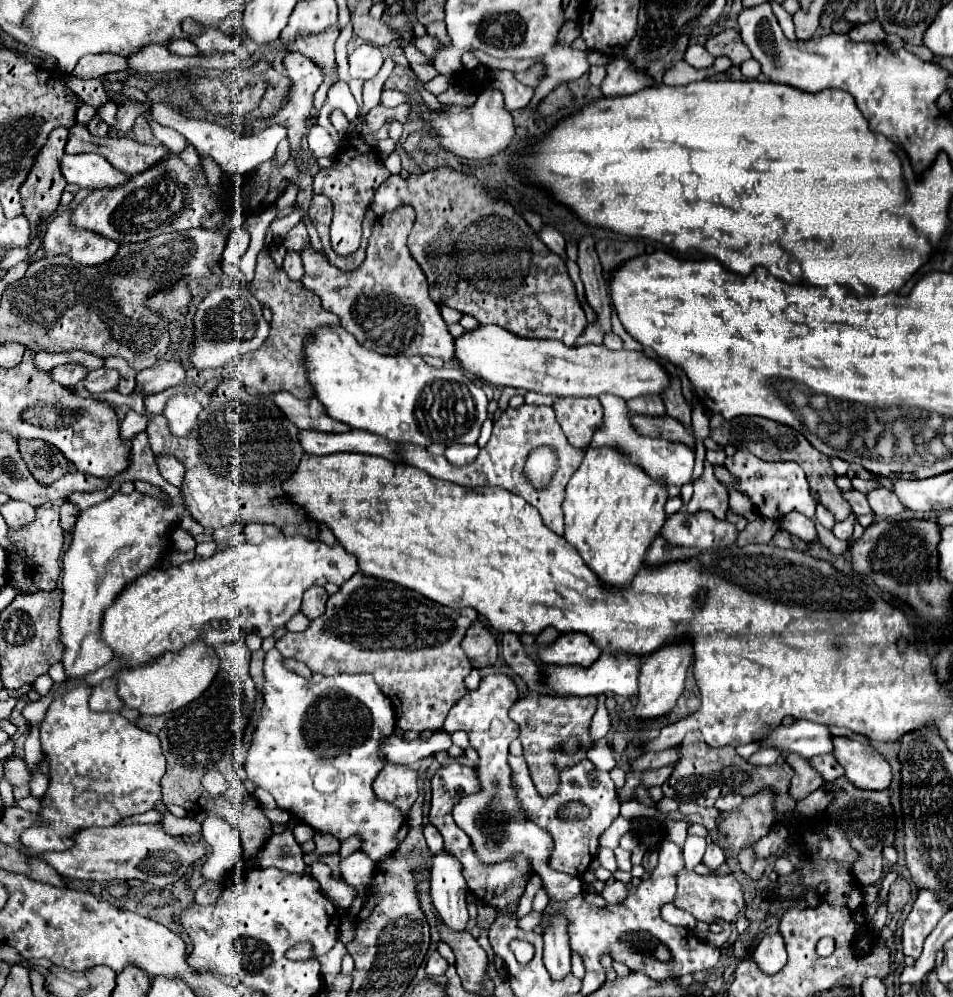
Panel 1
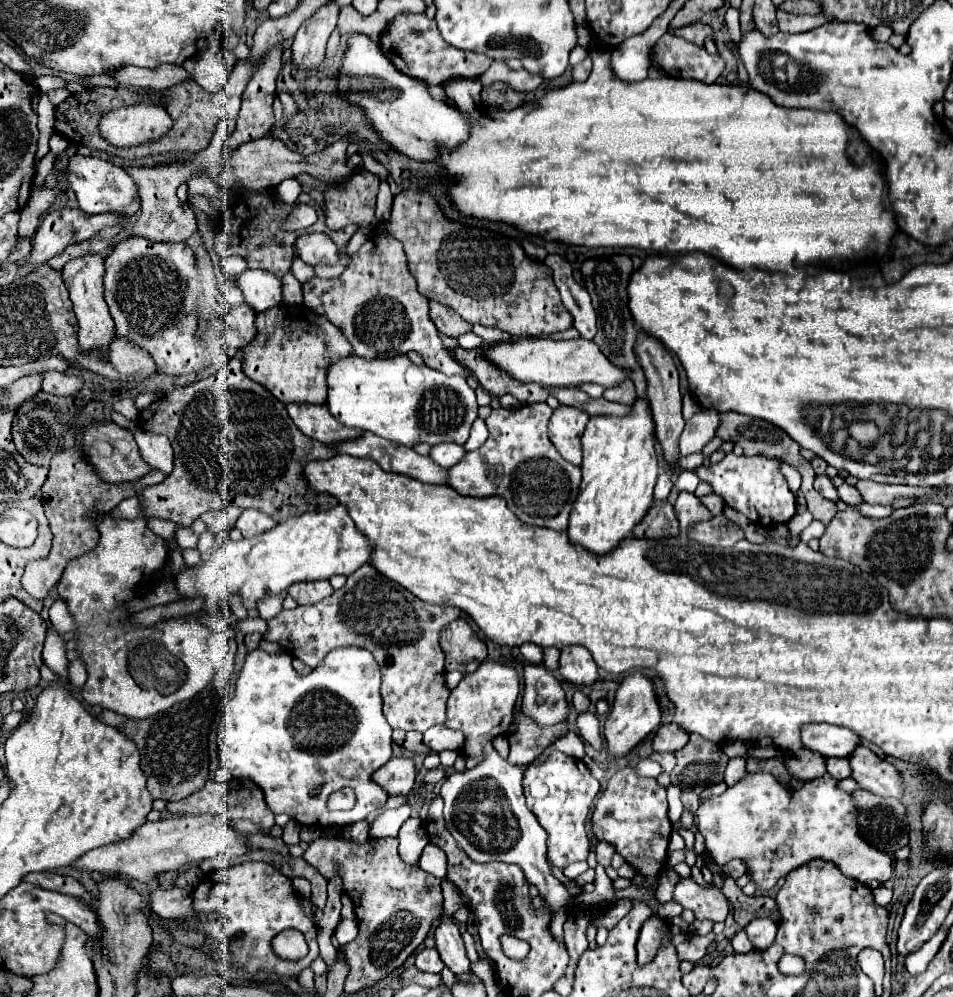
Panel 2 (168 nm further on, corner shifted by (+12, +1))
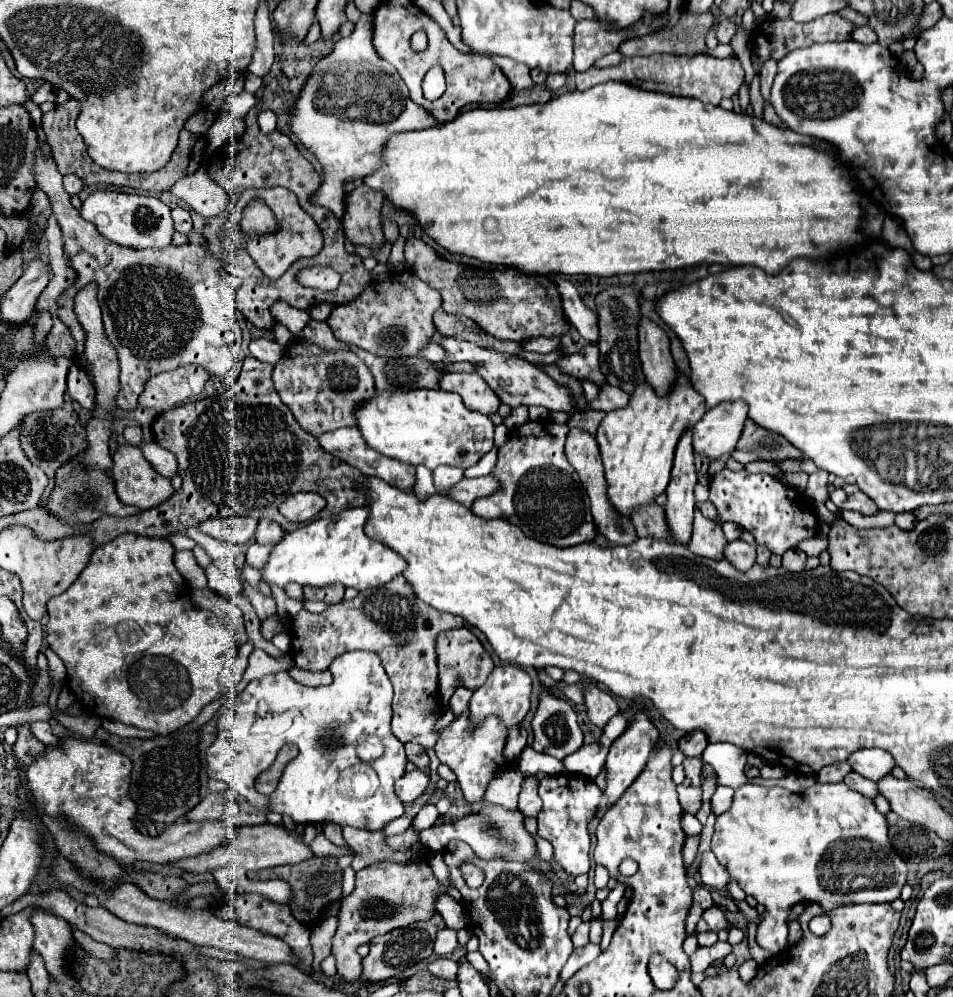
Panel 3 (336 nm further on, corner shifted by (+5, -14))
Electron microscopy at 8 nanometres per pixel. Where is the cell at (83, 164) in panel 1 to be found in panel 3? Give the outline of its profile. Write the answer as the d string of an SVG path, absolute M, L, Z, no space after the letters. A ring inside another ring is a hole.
M95 191L83 201L81 215L83 215L83 219L91 221L101 235L105 235L107 239L111 239L117 245L131 247L131 249L167 247L167 245L171 245L171 237L175 233L171 209L157 197L147 197L147 195Z

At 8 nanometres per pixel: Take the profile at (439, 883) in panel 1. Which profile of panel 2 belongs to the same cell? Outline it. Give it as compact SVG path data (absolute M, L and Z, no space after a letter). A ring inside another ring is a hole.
M442 910L438 918L438 926L434 930L434 940L436 940L436 950L442 958L442 962L460 978L468 978L470 972L470 962L466 958L464 942L460 938L460 930L456 922Z

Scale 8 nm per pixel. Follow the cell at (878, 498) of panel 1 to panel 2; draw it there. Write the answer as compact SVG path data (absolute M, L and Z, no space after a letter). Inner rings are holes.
M844 482L844 484L842 484L842 486L838 486L836 490L838 490L838 494L840 494L840 500L844 500L848 506L858 506L858 504L862 504L862 502L864 502L856 486L850 486L850 484L846 484L846 482Z

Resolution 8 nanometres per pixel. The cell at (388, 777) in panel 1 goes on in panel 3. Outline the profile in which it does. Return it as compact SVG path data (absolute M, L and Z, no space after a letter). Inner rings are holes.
M413 769L409 773L405 773L397 783L395 783L395 793L403 803L411 803L415 801L419 795L425 793L429 785L429 775L421 769Z

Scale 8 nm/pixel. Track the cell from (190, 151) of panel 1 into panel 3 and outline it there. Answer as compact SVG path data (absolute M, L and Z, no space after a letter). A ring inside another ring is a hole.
M175 207L173 211L171 211L171 217L173 217L173 221L175 221L175 229L179 231L179 233L189 233L193 227L191 227L191 215L189 215L189 211L187 209L183 209L183 207Z

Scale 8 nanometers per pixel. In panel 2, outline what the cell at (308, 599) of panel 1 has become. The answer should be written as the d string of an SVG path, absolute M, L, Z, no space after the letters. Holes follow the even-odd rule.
M328 580L314 582L314 584L292 584L288 594L298 602L298 604L316 604L330 596L334 590Z

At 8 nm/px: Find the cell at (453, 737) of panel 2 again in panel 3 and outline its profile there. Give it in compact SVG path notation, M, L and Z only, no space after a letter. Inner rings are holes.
M469 709L457 715L453 723L441 731L441 737L435 743L435 753L441 763L445 763L449 769L455 771L467 803L483 801L489 781L495 779L501 771L517 767L517 761L513 763L503 757L505 743L507 743L507 727L495 715L487 717L483 723L473 723L469 719Z

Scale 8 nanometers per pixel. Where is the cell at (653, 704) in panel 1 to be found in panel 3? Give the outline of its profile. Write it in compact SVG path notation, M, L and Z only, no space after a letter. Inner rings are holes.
M637 713L635 719L629 723L629 731L625 731L625 735L621 735L621 739L617 739L617 743L613 743L613 747L609 749L609 755L607 755L607 775L605 775L605 797L609 801L609 805L617 803L619 797L625 793L625 789L637 779L637 775L641 773L641 769L645 767L649 755L653 753L655 745L659 741L659 733L657 729L653 727L653 723L643 715L643 713Z

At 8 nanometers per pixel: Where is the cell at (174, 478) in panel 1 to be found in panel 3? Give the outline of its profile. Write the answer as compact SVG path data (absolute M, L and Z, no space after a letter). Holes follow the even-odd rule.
M157 443L141 445L141 451L143 451L145 459L149 459L149 463L155 467L157 473L165 475L167 479L171 479L177 473L177 459L171 451L159 447Z

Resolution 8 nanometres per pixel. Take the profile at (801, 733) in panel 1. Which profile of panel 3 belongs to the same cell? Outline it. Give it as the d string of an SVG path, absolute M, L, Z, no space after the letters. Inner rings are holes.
M883 749L857 751L857 753L853 753L849 757L849 763L853 763L853 771L857 771L859 775L863 775L863 777L867 777L871 781L883 779L895 767L895 759Z

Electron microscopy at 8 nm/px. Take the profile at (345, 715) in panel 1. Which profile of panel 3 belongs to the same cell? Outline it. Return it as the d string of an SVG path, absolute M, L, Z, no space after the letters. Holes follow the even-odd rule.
M349 651L333 659L335 681L329 687L307 687L289 677L287 671L269 675L263 681L251 681L245 691L233 700L230 709L217 721L219 735L207 749L207 775L225 781L231 789L243 795L253 807L287 813L297 823L337 823L339 827L357 827L367 831L383 829L393 819L405 813L405 805L393 791L399 777L405 775L403 743L391 733L391 699L393 687L381 665L381 659L371 651ZM363 733L375 733L385 743L383 759L373 763L379 775L379 791L367 799L343 797L337 781L343 769L359 763L355 741ZM283 745L297 745L299 755L293 759L280 779L275 792L261 795L255 789L255 779L277 757Z

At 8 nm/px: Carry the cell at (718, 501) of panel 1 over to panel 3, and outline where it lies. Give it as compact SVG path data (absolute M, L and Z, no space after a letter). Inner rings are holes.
M695 511L695 523L693 523L693 537L689 541L689 551L693 551L699 557L707 559L723 559L723 551L727 547L727 539L723 535L723 529L717 521L705 519L701 511Z

